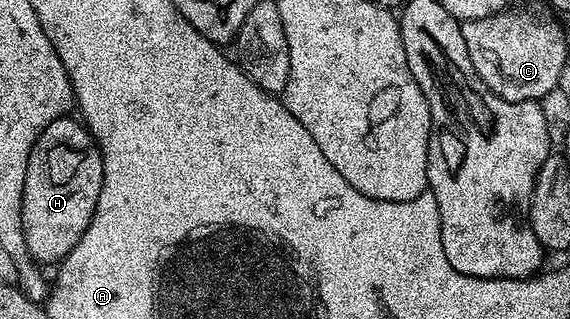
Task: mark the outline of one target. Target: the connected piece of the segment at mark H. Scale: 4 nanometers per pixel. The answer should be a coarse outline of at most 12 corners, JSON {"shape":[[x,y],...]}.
{"shape":[[59,117],[24,172],[28,256],[74,251],[104,178],[83,121]]}

